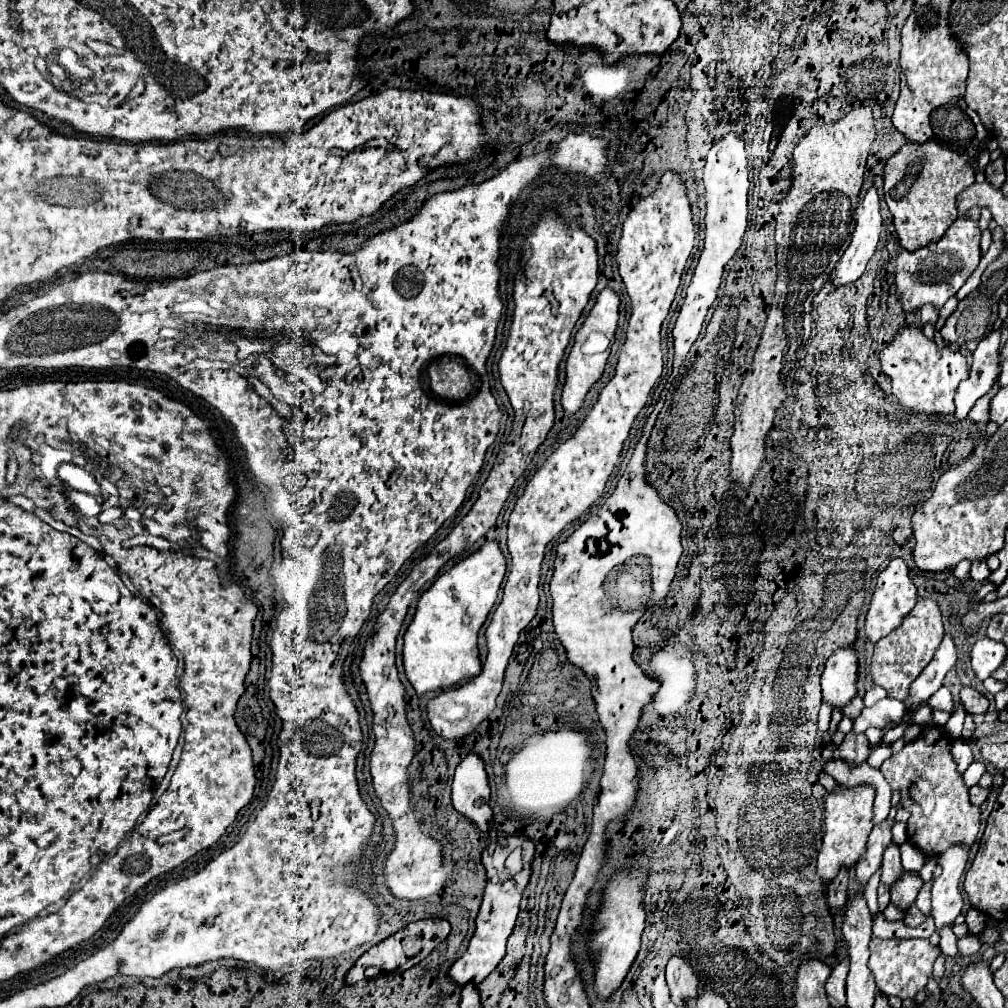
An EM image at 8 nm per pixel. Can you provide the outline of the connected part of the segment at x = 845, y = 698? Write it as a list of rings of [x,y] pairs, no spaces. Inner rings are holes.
[[[853,645],[835,649],[821,675],[823,699],[833,707],[845,707],[857,695],[857,669],[859,659]]]

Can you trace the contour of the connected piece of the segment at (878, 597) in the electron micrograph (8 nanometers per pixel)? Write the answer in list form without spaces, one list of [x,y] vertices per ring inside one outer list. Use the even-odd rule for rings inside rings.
[[[891,559],[887,569],[883,569],[877,577],[875,593],[873,593],[873,599],[871,599],[871,605],[867,611],[867,619],[865,619],[867,637],[873,643],[877,643],[885,635],[889,635],[891,629],[897,629],[901,625],[901,621],[911,613],[915,603],[917,603],[917,589],[909,577],[909,569],[907,569],[905,561],[903,559]]]

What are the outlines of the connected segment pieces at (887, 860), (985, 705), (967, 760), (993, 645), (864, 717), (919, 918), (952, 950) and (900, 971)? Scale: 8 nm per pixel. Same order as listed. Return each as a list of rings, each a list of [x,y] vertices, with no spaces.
[[[893,841],[885,853],[883,853],[883,863],[881,863],[883,875],[881,875],[881,883],[891,885],[901,873],[903,873],[903,865],[901,865],[901,853],[899,853],[899,845]]]
[[[963,687],[959,693],[959,699],[961,699],[961,703],[969,715],[987,713],[987,709],[989,709],[989,701],[979,691],[975,691],[971,687]]]
[[[955,741],[955,743],[953,743],[953,747],[951,747],[951,755],[953,755],[955,763],[957,763],[959,773],[965,773],[965,769],[973,763],[971,747],[965,745],[965,743],[961,743],[961,741]]]
[[[983,637],[971,649],[971,667],[975,675],[983,681],[991,677],[991,673],[1003,663],[1003,657],[1007,657],[1007,647]]]
[[[885,697],[879,703],[875,703],[873,707],[865,707],[863,713],[855,719],[853,729],[855,729],[855,733],[861,733],[867,727],[883,729],[887,723],[897,723],[899,725],[903,721],[903,715],[905,715],[903,701]]]
[[[911,905],[911,907],[907,909],[907,913],[905,913],[903,923],[905,923],[907,927],[919,927],[925,919],[927,919],[927,917],[925,917],[925,915],[915,907],[915,905]]]
[[[951,927],[941,929],[941,941],[939,941],[939,947],[941,947],[943,955],[953,955],[953,957],[957,957],[957,937],[953,935]]]
[[[873,937],[871,943],[869,943],[869,949],[871,949],[869,969],[875,975],[879,991],[885,997],[895,995],[899,999],[913,999],[927,985],[927,981],[931,977],[931,971],[933,971],[933,963],[939,955],[939,947],[933,947],[927,939],[879,939],[879,937]]]

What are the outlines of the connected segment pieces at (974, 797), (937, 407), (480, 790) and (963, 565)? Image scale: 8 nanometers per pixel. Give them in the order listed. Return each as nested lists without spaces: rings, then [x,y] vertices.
[[[979,785],[971,787],[969,789],[970,802],[975,806],[980,807],[992,790],[993,787],[982,788]]]
[[[905,325],[893,341],[879,353],[881,369],[885,375],[889,375],[893,383],[893,395],[899,399],[899,403],[907,409],[913,409],[917,413],[939,413],[939,415],[953,415],[955,405],[955,389],[959,381],[967,377],[967,363],[961,351],[951,351],[949,345],[937,347],[935,339],[929,339],[923,335],[919,325]]]
[[[469,753],[459,763],[451,789],[453,807],[471,823],[475,823],[481,833],[487,833],[491,823],[489,783],[483,761],[475,753]]]
[[[961,561],[955,569],[953,569],[953,575],[955,575],[955,579],[957,579],[957,583],[959,585],[965,585],[965,583],[969,583],[971,581],[971,577],[969,577],[969,569],[971,569],[971,561]]]

